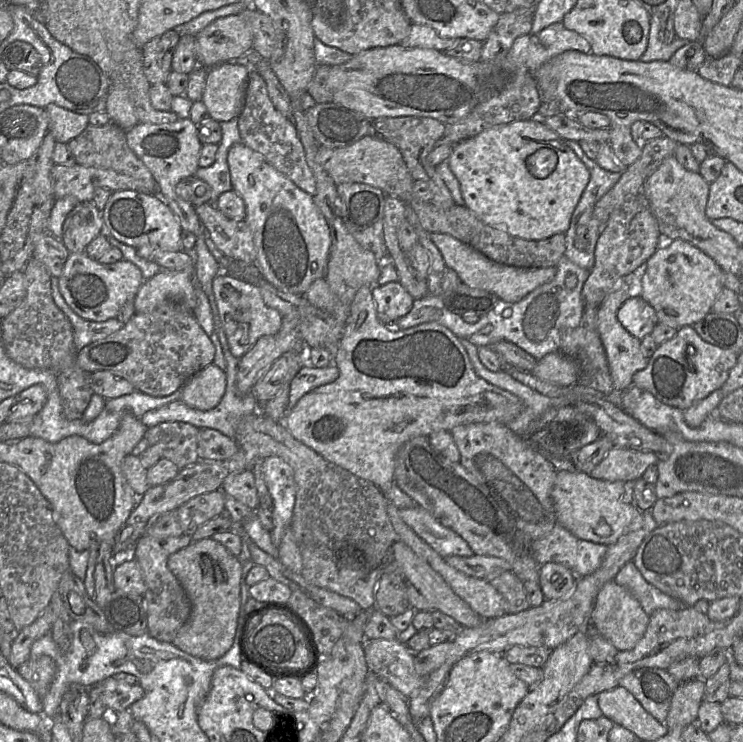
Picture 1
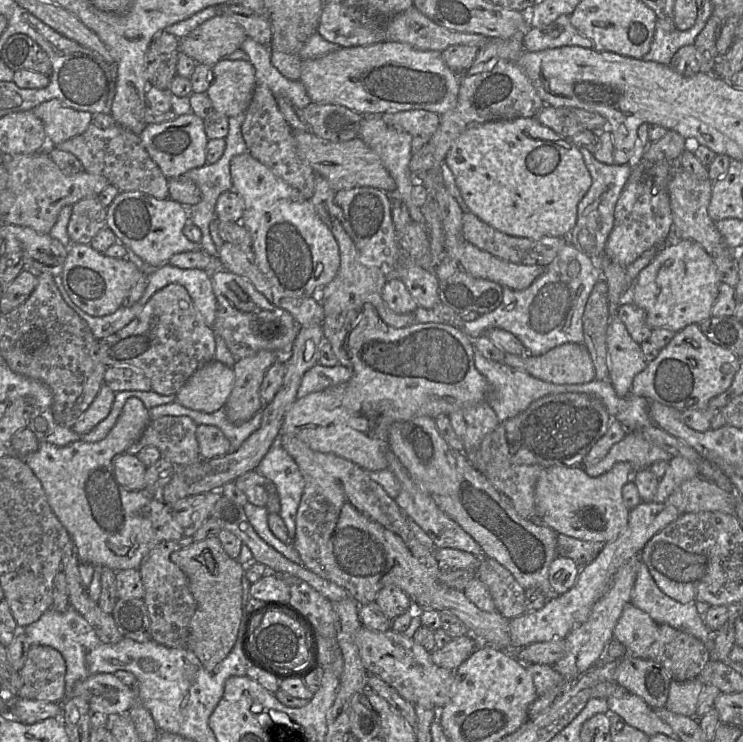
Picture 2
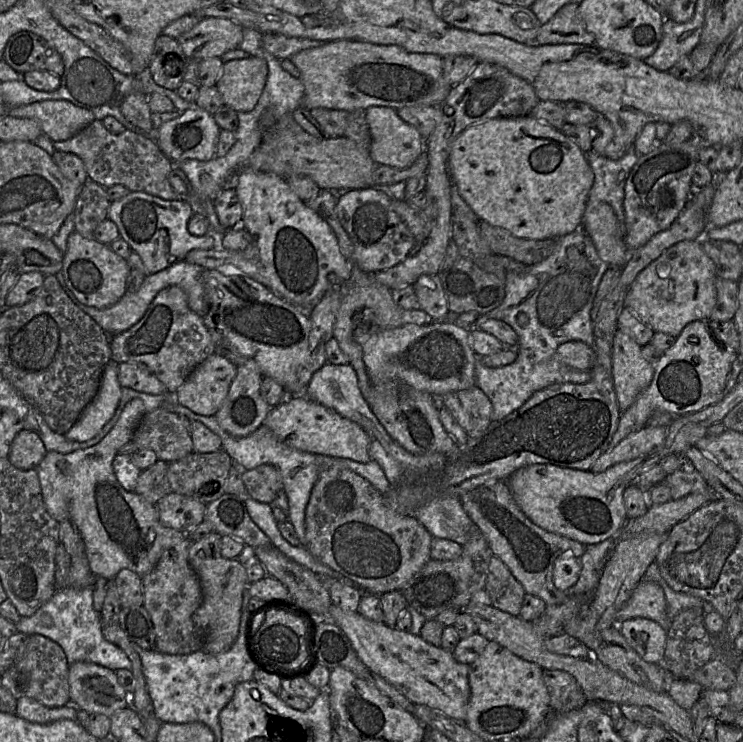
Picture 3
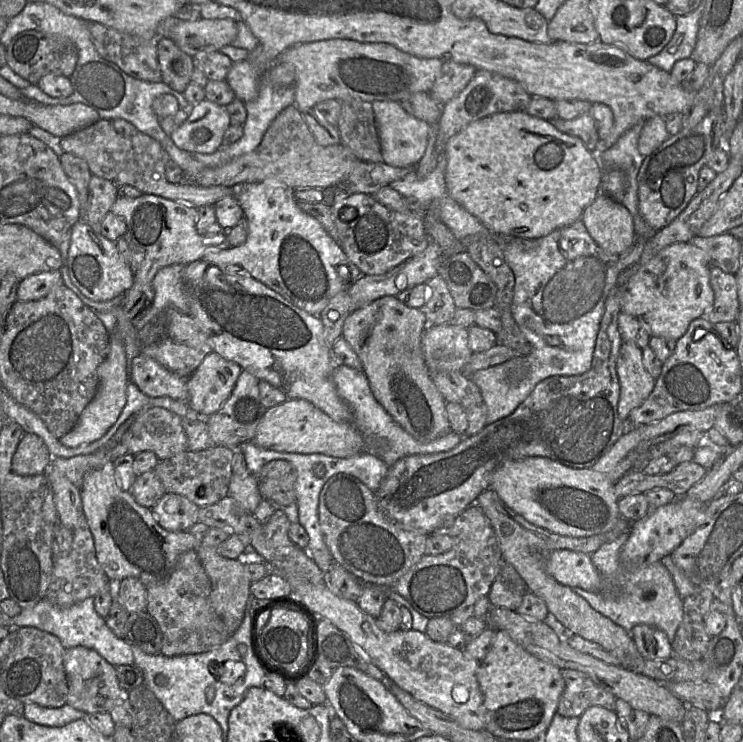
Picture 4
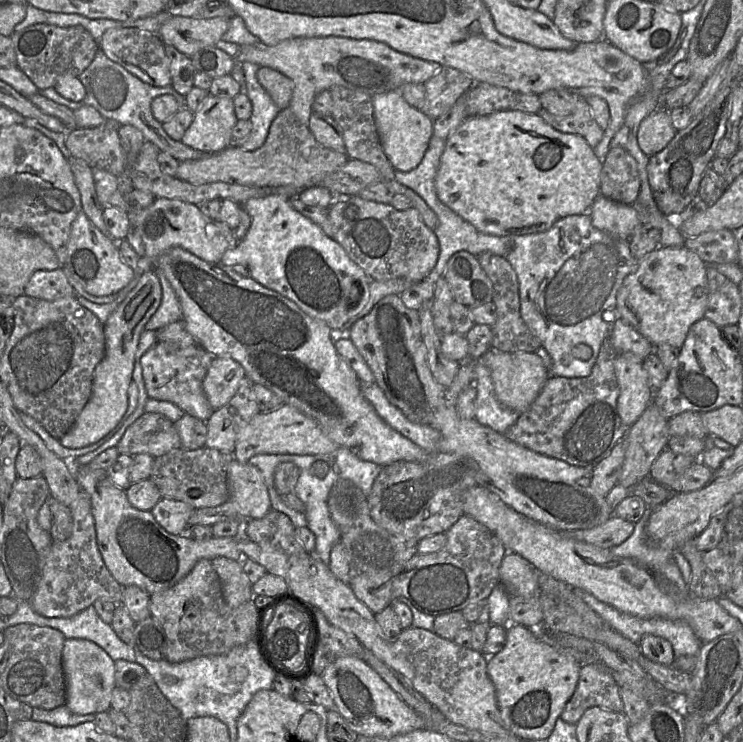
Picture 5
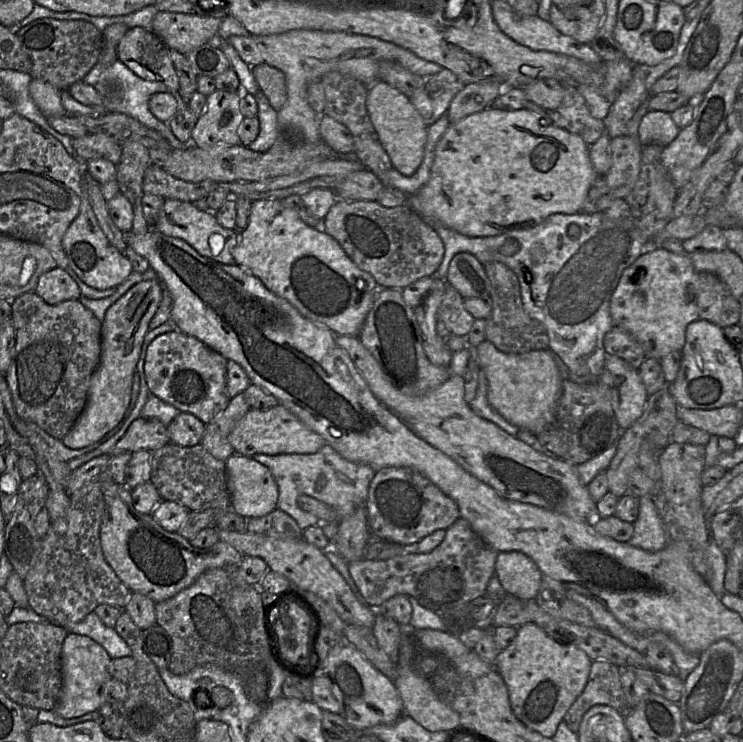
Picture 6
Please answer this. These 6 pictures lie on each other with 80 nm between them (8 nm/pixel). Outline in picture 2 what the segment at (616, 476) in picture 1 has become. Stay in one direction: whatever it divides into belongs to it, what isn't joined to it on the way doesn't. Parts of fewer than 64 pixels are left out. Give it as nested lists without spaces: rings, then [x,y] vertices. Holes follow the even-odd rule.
[[[628,432],[626,437],[612,446],[608,454],[598,463],[584,468],[590,477],[598,477],[619,462],[633,465],[635,472],[649,468],[657,461],[669,461],[674,456],[647,441],[638,432]]]

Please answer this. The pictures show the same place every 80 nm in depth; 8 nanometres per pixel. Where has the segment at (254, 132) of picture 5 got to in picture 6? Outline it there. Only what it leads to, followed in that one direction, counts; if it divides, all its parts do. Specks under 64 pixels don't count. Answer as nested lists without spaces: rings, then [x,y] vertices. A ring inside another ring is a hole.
[[[261,90],[254,96],[258,105],[256,116],[259,120],[259,134],[248,148],[256,152],[266,152],[281,134],[278,124],[278,111],[270,105]]]

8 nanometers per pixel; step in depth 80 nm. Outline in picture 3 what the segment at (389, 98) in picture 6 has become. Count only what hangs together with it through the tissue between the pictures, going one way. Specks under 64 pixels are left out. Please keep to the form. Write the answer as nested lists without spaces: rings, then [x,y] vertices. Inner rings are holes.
[[[371,106],[365,109],[365,116],[372,138],[370,155],[376,164],[405,168],[426,150],[427,141],[422,138],[414,126],[403,121],[394,108]]]

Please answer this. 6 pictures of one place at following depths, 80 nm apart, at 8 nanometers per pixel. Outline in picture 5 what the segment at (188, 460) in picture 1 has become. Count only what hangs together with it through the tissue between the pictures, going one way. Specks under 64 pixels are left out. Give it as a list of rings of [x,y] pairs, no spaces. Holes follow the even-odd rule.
[[[145,412],[124,433],[116,445],[120,454],[147,453],[156,458],[181,448],[175,424],[164,415]]]

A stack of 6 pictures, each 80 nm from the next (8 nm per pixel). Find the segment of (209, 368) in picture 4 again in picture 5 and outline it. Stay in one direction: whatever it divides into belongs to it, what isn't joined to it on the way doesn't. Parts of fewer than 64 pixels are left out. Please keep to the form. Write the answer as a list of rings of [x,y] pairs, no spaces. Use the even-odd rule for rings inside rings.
[[[214,357],[203,380],[203,390],[211,405],[219,409],[236,394],[246,372],[231,358]]]

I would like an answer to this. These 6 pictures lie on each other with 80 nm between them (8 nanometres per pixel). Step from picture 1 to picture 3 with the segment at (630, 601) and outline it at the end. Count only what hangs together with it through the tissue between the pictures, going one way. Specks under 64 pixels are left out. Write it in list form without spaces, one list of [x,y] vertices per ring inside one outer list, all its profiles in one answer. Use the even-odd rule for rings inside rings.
[[[636,617],[618,623],[618,627],[643,660],[662,664],[667,633],[660,624],[648,618]]]

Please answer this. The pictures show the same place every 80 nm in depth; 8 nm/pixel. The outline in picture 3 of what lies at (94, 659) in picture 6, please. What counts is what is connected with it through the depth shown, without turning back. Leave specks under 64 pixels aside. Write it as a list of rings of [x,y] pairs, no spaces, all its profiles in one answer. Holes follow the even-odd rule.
[[[75,662],[68,670],[70,703],[88,714],[104,714],[111,717],[115,712],[130,705],[130,695],[121,686],[115,671],[92,662]]]

